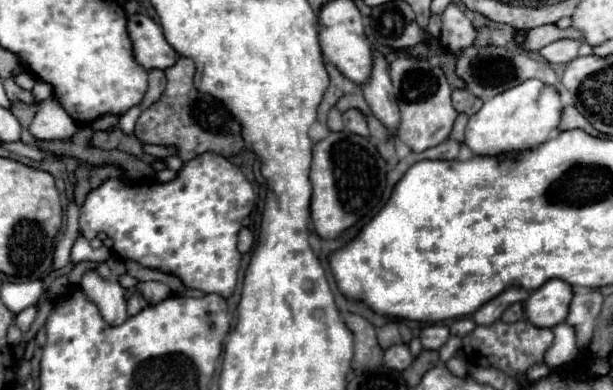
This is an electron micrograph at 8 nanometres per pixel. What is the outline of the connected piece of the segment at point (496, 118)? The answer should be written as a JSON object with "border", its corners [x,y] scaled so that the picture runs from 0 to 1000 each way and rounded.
{"border":[[[861,203],[796,254],[786,279],[767,300],[757,367],[773,397],[816,397],[845,382],[868,382],[907,341],[917,285],[920,274],[907,223],[887,218],[881,203]]]}

